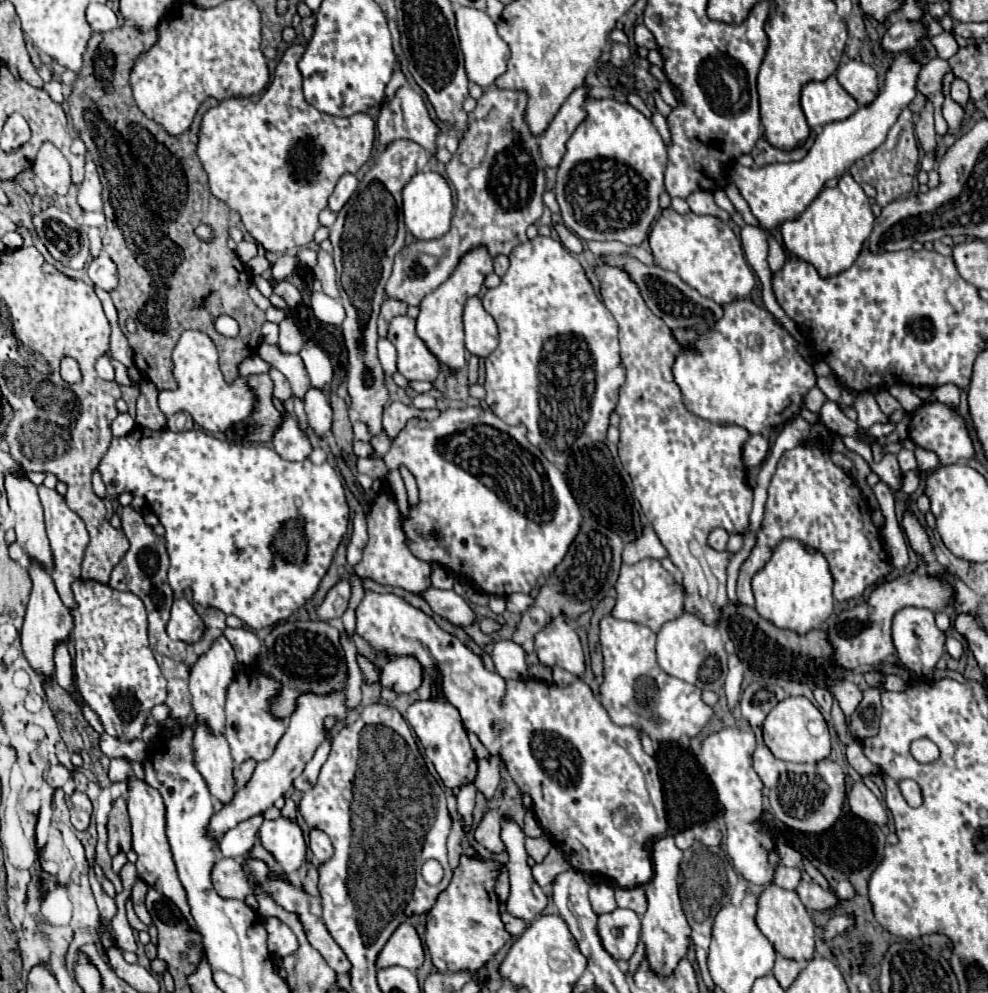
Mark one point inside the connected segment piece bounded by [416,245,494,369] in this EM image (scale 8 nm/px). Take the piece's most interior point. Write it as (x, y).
(439, 325)

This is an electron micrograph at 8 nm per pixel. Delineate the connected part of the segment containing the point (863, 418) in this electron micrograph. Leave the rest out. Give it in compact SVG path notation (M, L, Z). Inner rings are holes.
M860 393L854 401L854 409L858 413L858 419L856 423L862 427L862 429L868 429L872 427L874 423L888 423L892 421L898 423L904 417L904 410L899 409L895 411L892 415L884 415L876 403L876 399L870 395L870 393Z

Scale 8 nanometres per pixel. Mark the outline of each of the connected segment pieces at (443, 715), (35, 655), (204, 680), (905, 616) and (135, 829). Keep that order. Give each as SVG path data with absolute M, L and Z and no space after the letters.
M428 699L428 701L416 701L408 707L406 719L410 723L410 727L416 731L420 743L424 745L426 757L434 763L442 783L450 789L454 787L462 787L474 781L478 765L476 765L476 755L468 743L468 735L462 723L462 717L458 713L458 709L446 701L438 701L438 699Z
M28 557L28 573L32 579L32 593L30 593L30 601L28 601L26 615L24 615L24 625L20 631L22 649L24 649L28 663L40 675L54 675L54 663L52 663L54 643L58 643L58 639L66 639L70 635L72 619L70 619L70 613L68 613L66 605L62 603L62 599L54 587L52 577L34 557Z
M220 635L218 639L214 639L214 643L210 645L210 649L198 657L198 661L194 663L194 667L190 669L190 693L192 693L192 707L198 715L198 719L206 721L212 731L224 733L224 703L226 703L226 693L228 693L228 685L232 683L232 677L236 675L236 657L234 657L234 649L230 645L230 641Z
M906 607L898 611L892 623L892 639L894 639L898 659L916 675L930 679L938 659L944 653L944 641L946 641L946 635L934 623L934 613L918 607Z
M130 777L128 781L130 781L128 813L130 813L130 821L132 821L132 849L138 855L138 861L136 861L138 879L142 879L148 887L156 889L164 897L168 897L180 909L186 923L194 929L194 919L190 915L188 903L186 903L186 891L178 879L176 865L174 865L170 845L166 839L166 805L164 805L164 799L148 783L142 783L136 777Z

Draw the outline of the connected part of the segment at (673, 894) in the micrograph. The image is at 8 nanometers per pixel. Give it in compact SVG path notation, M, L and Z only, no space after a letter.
M672 837L656 839L652 845L652 863L654 877L644 885L648 911L642 917L642 943L646 949L646 961L656 977L668 977L676 971L678 963L686 957L690 949L692 929L682 911L682 903L678 897L678 865L682 859L682 851L674 845Z

